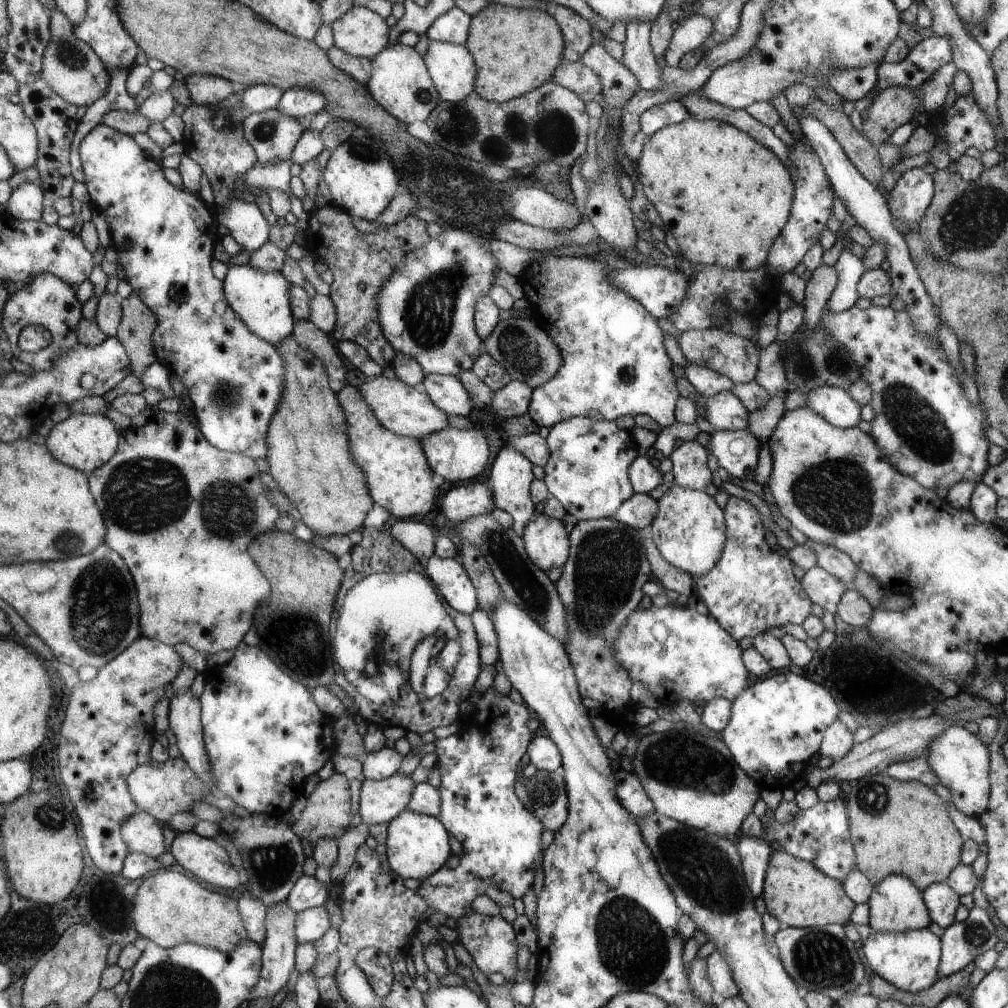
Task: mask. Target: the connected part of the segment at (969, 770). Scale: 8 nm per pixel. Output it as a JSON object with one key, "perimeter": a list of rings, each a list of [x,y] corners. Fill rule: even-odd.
{"perimeter":[[[950,727],[932,742],[927,754],[932,770],[939,776],[940,782],[947,786],[951,792],[953,806],[965,812],[968,816],[978,818],[987,807],[991,780],[989,777],[989,750],[976,736],[976,732],[964,727]]]}

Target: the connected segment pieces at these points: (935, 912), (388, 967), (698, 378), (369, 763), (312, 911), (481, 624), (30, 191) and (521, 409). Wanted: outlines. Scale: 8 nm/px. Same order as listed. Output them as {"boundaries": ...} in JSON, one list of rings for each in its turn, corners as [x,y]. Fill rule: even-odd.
{"boundaries":[[[[948,882],[931,884],[922,893],[923,901],[931,911],[932,922],[944,929],[955,924],[954,916],[961,904],[961,896]]],[[[368,947],[357,955],[356,964],[367,975],[378,995],[385,997],[391,991],[392,961],[387,954],[376,947]]],[[[688,363],[690,366],[685,369],[685,377],[692,386],[704,396],[713,397],[722,391],[731,391],[734,386],[734,381],[726,375],[719,372],[704,368],[694,363]]],[[[384,747],[376,752],[366,753],[362,758],[363,773],[366,779],[382,780],[398,773],[403,755],[394,747]]],[[[326,906],[312,907],[297,912],[295,935],[298,942],[318,940],[330,929],[330,914]]],[[[476,609],[470,615],[479,642],[479,657],[482,664],[496,664],[499,660],[498,635],[495,631],[491,616]]],[[[22,183],[12,192],[7,203],[8,212],[21,221],[40,221],[44,202],[46,199],[40,185],[34,183]]],[[[510,381],[504,388],[494,391],[492,412],[498,418],[524,416],[529,409],[534,388],[524,381]]]]}

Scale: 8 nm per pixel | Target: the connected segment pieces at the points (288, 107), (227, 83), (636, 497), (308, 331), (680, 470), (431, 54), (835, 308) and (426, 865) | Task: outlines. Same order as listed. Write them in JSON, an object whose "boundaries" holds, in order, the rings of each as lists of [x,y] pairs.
{"boundaries":[[[[292,87],[284,91],[277,109],[292,118],[302,118],[310,112],[314,112],[316,116],[326,106],[327,100],[324,93],[310,87]]],[[[192,75],[186,84],[192,102],[199,105],[213,105],[230,97],[232,93],[242,90],[230,79],[208,75]]],[[[634,493],[612,518],[639,531],[649,528],[658,512],[658,501],[650,494]]],[[[296,321],[292,336],[323,362],[330,378],[330,385],[338,394],[347,385],[348,370],[332,336],[310,321]]],[[[695,439],[684,441],[679,448],[673,448],[669,456],[673,464],[670,472],[673,482],[681,487],[704,491],[708,484],[716,482],[716,473],[708,467],[707,449]]],[[[429,41],[424,56],[442,101],[463,101],[475,90],[478,66],[467,46]]],[[[840,230],[838,236],[843,238],[844,247],[842,254],[835,263],[838,282],[826,304],[826,312],[830,315],[838,315],[855,306],[855,302],[859,298],[857,293],[859,278],[867,271],[861,258],[845,250],[847,234]]],[[[408,808],[387,823],[386,855],[391,869],[403,880],[424,880],[442,868],[453,856],[450,836],[440,818],[423,815]]]]}

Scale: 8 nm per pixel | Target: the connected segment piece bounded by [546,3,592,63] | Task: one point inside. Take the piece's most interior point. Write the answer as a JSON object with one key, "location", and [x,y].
{"location":[577,33]}

